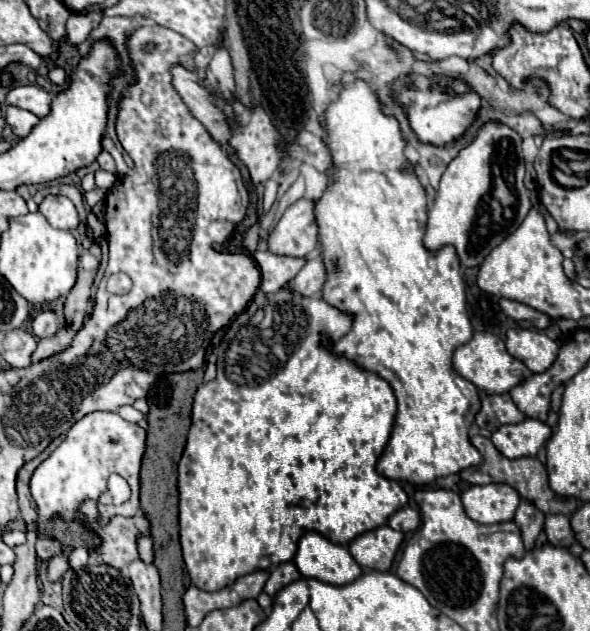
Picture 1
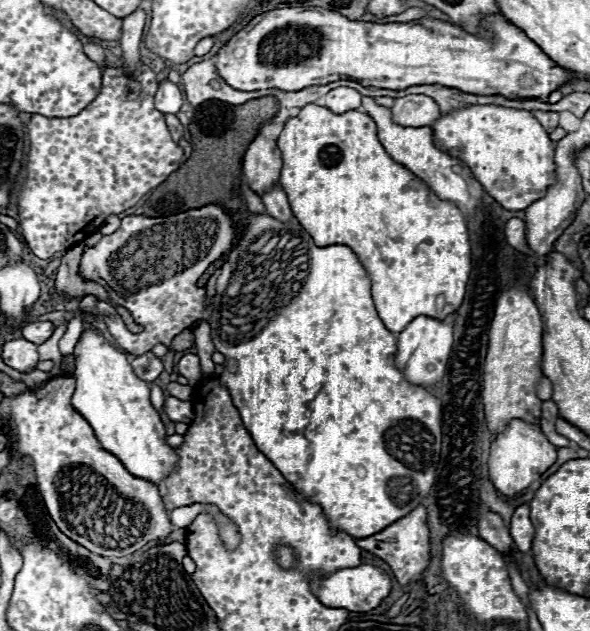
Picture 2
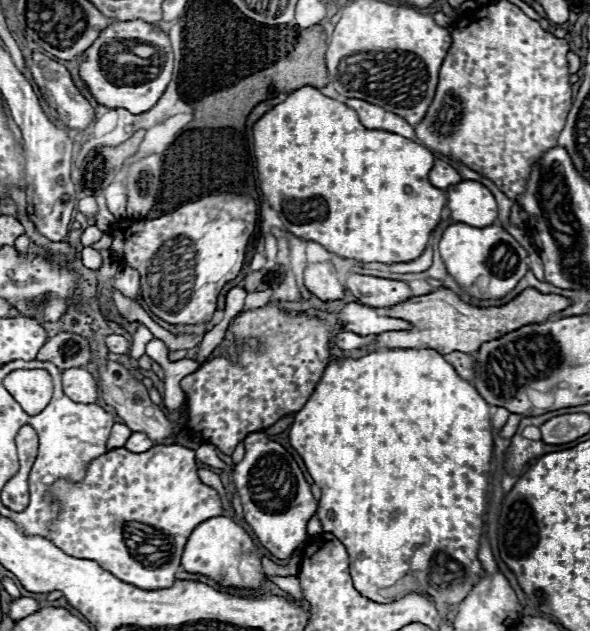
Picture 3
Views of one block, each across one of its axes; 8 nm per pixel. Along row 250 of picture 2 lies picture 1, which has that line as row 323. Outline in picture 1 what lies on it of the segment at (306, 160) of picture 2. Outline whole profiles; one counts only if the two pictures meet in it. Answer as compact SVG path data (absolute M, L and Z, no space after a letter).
M354 80L354 84L344 86L342 92L338 94L338 98L328 106L326 110L326 130L328 130L328 146L332 150L332 158L334 158L334 182L332 186L328 186L328 190L324 192L324 196L316 202L316 220L320 226L320 242L322 242L322 260L328 272L328 280L322 288L322 298L336 306L338 310L350 312L354 314L354 324L352 330L338 342L332 344L332 350L336 354L344 354L346 358L356 360L362 368L376 372L378 376L382 376L394 390L396 400L398 400L398 414L396 414L396 422L394 422L394 430L392 436L388 440L388 446L384 450L384 454L378 460L378 472L390 480L402 480L402 482L410 482L414 486L428 486L432 484L436 478L444 478L450 474L458 474L470 466L478 466L480 462L484 462L482 454L470 444L468 438L468 430L476 418L476 410L480 410L480 394L478 388L464 380L454 368L452 368L452 354L458 346L462 346L464 342L468 342L472 338L472 326L470 326L470 318L466 312L466 292L464 292L464 280L460 276L460 262L456 258L456 250L452 246L444 246L438 252L428 252L422 244L424 238L424 230L426 230L426 192L422 188L422 184L418 182L418 178L412 172L402 172L402 166L410 164L404 156L404 138L400 134L400 126L392 116L382 114L382 108L372 92L372 86L366 80Z

